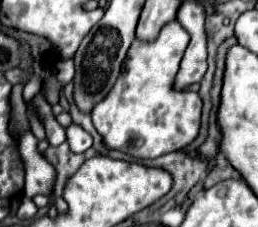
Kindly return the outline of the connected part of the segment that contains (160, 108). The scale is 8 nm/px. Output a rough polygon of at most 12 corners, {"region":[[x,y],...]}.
{"region":[[176,20],[132,42],[92,110],[106,148],[148,160],[198,136],[202,100],[174,78]]}

